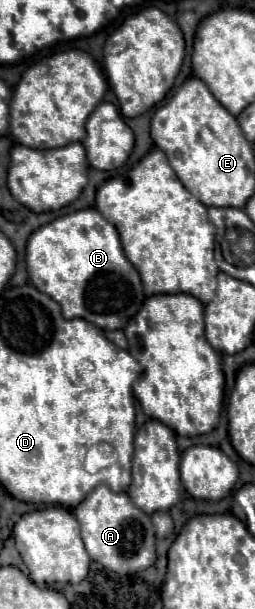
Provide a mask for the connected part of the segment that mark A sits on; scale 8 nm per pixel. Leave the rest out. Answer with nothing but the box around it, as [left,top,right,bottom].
[72,484,156,574]

